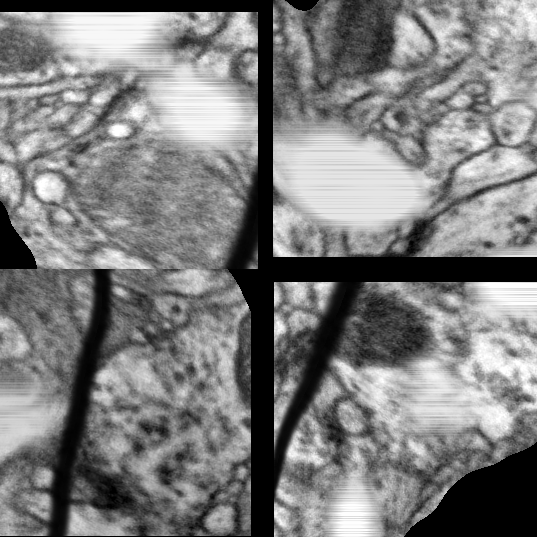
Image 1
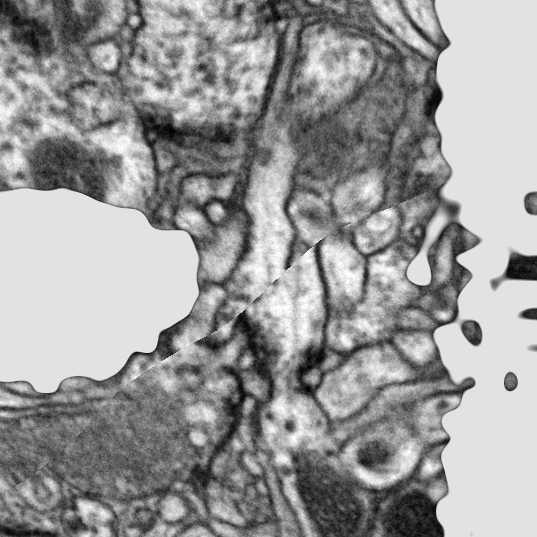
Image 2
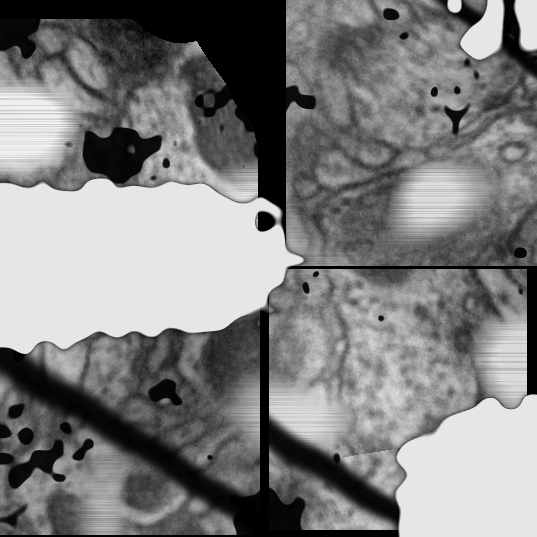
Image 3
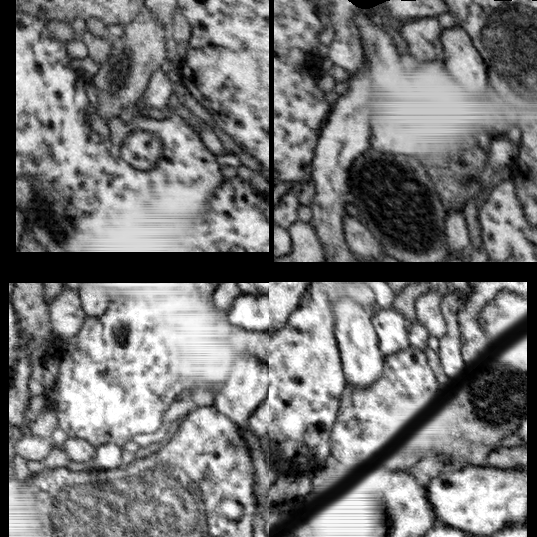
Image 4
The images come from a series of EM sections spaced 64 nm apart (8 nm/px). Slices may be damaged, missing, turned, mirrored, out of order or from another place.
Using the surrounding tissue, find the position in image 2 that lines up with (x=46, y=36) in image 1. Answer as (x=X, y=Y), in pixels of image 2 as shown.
(x=324, y=466)

